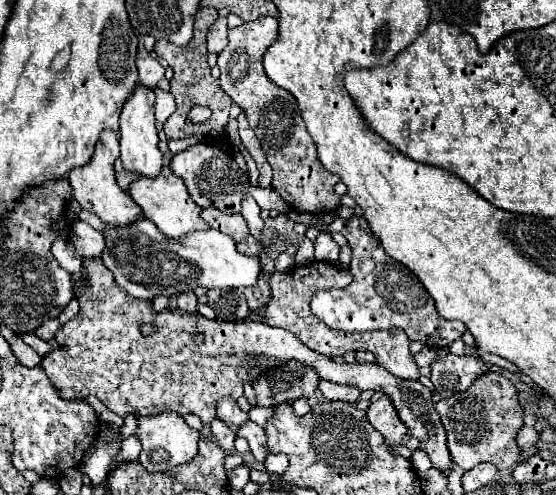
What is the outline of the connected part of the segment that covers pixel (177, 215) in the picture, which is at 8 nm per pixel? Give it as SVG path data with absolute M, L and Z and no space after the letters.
M168 165L162 169L162 175L158 175L156 179L144 179L144 177L140 177L138 181L134 181L130 185L128 193L142 207L144 217L150 219L152 223L156 223L156 227L160 231L164 231L168 237L178 239L178 237L184 237L184 235L188 235L192 231L204 231L204 229L208 229L208 225L200 217L202 209L196 203L192 203L192 197L188 195L188 189L184 187L184 181L180 177L176 177L170 171Z

